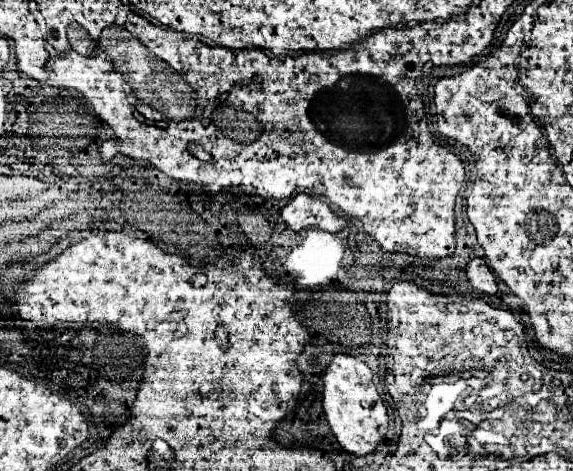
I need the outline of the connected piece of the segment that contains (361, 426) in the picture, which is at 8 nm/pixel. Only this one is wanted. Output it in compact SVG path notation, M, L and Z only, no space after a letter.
M337 353L323 375L323 413L339 445L355 455L377 449L387 433L387 409L373 385L371 369L353 355Z

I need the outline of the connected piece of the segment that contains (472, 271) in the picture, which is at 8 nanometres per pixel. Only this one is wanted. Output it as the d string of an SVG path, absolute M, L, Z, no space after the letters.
M475 257L475 259L469 261L469 265L467 265L467 279L473 285L473 289L477 289L479 293L485 293L485 295L497 293L495 275L487 267L485 259L481 259L481 257Z

